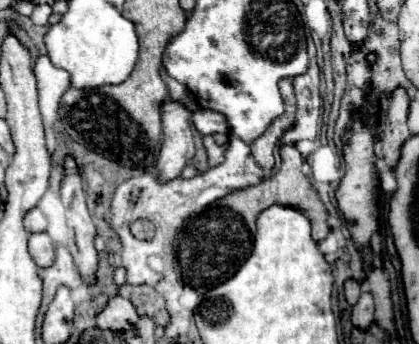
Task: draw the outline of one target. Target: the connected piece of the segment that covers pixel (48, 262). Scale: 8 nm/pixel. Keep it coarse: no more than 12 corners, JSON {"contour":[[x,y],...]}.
{"contour":[[46,232],[28,238],[28,252],[40,268],[52,266],[54,244]]}

